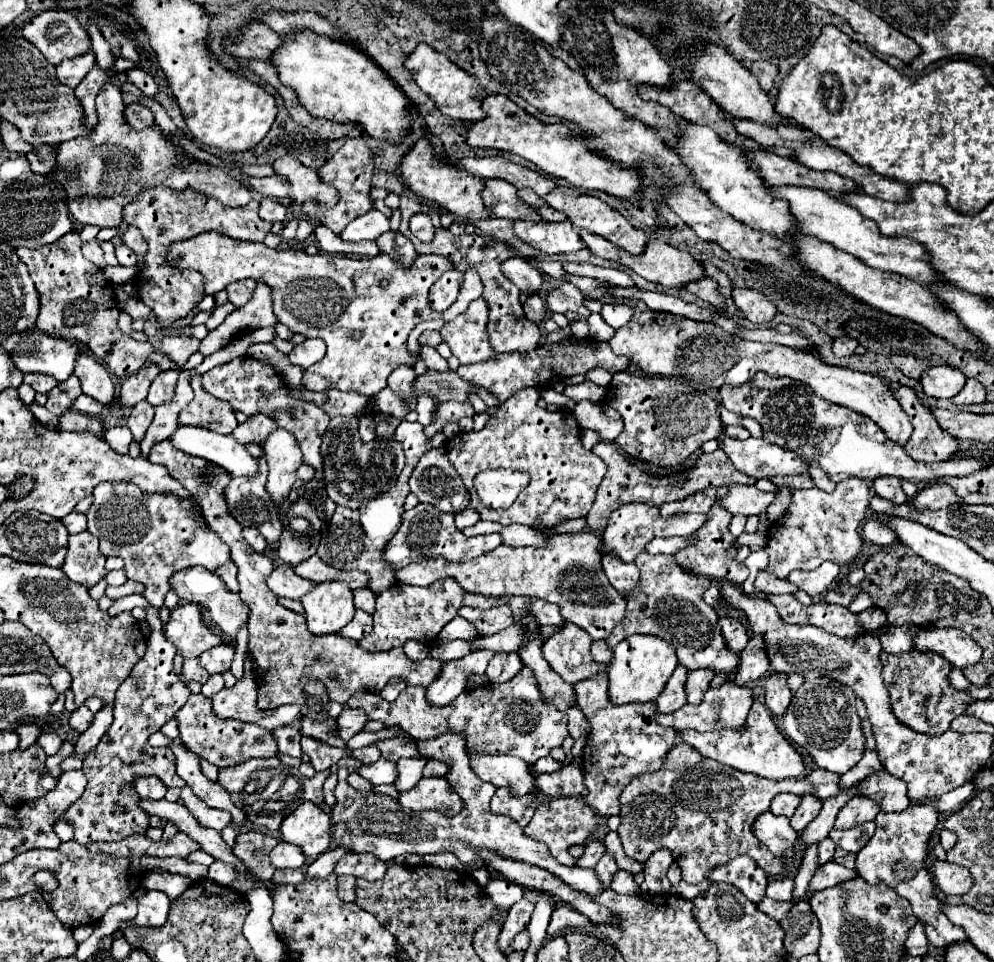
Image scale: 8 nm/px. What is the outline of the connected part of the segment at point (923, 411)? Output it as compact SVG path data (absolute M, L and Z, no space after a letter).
M884 379L884 383L888 383L892 395L896 395L900 407L908 411L910 423L914 427L912 437L904 445L906 453L914 461L922 463L948 461L958 451L956 439L952 439L952 435L948 435L946 431L940 431L940 425L936 423L936 419L932 419L932 411L920 403L914 389L904 387L900 383L892 383L888 379Z

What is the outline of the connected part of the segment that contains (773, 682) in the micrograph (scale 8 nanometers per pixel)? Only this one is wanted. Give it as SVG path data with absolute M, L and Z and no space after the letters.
M772 673L766 679L766 707L774 717L784 717L784 711L788 709L790 703L790 689L786 685L786 675L782 673Z

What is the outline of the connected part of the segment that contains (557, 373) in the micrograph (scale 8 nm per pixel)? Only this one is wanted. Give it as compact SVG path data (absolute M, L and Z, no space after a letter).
M568 337L560 343L554 345L540 345L534 351L512 351L512 353L496 353L490 361L486 363L476 363L476 365L464 365L458 367L458 375L466 381L476 383L478 387L488 389L492 395L496 395L496 399L500 403L504 403L510 395L514 395L516 391L524 389L524 387L552 387L553 384L562 381L570 375L578 375L578 373L588 373L590 369L606 369L608 373L620 373L628 369L628 359L612 353L608 341L596 341L592 337L586 339L576 339L576 337Z

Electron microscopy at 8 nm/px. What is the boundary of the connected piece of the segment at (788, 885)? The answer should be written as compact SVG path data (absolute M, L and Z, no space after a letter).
M782 877L782 879L774 879L768 883L766 897L776 899L776 901L792 901L792 891L794 891L794 879Z

